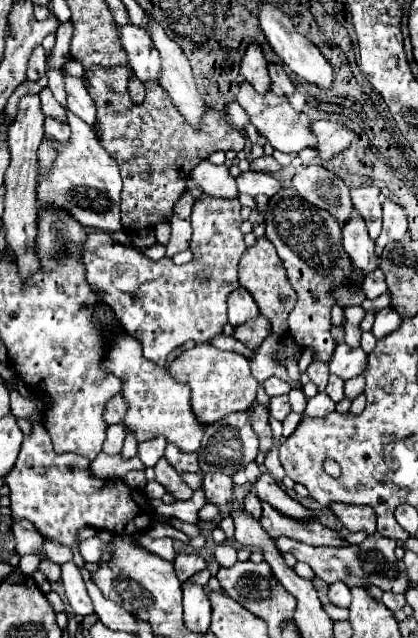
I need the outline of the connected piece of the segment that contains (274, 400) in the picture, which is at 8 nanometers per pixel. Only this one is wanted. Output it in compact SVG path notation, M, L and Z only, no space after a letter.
M279 395L279 397L271 397L271 405L269 405L269 413L283 421L289 413L291 413L291 405L289 405L289 397L287 395Z

